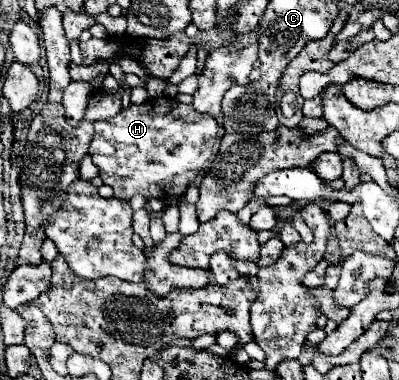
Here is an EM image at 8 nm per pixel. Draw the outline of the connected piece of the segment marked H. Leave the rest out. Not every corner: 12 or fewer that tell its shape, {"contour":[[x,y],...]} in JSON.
{"contour":[[174,98],[94,124],[116,198],[180,200],[218,122]]}

